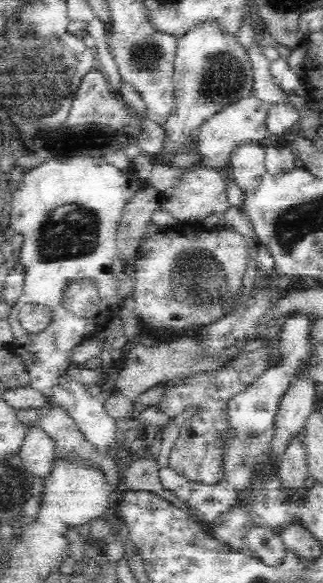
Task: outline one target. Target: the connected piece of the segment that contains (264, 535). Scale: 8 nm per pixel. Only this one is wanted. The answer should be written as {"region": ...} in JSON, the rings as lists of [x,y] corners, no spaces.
{"region":[[[253,526],[245,532],[243,541],[261,563],[267,567],[279,566],[288,550],[279,535],[270,534],[265,527]]]}

